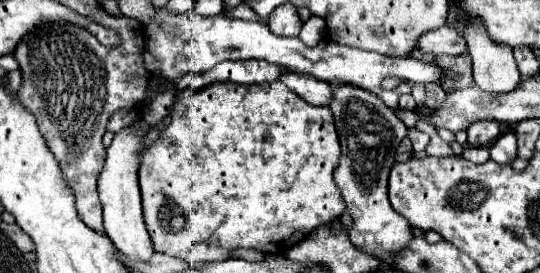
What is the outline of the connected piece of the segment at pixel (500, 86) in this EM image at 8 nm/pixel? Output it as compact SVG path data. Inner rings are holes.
M478 20L464 28L468 54L474 60L474 82L490 94L508 94L520 84L520 72L512 58L512 48L492 42Z

